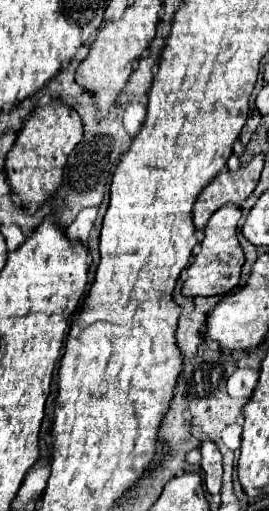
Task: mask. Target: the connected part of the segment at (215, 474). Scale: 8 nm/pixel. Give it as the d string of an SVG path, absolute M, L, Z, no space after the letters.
M202 442L202 470L204 470L204 482L206 490L210 494L218 494L222 486L222 454L214 442Z

